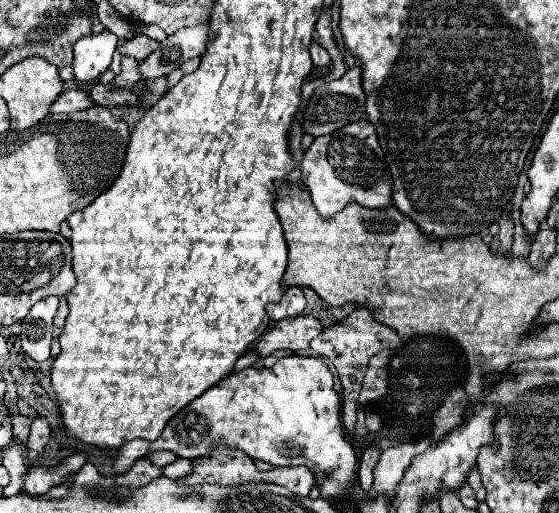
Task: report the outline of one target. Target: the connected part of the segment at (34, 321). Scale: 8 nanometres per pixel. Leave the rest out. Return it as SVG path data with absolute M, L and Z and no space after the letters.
M49 296L29 310L25 320L21 322L21 346L27 356L31 356L37 362L43 362L49 358L49 346L51 346L51 334L53 334L53 316L57 312L59 298Z

